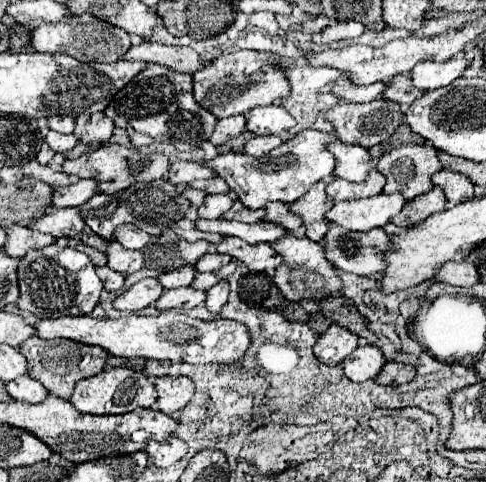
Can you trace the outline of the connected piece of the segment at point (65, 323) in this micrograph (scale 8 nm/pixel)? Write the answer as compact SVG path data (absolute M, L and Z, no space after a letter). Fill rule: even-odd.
M163 311L153 317L121 317L121 319L95 319L89 315L43 319L33 323L37 335L43 339L67 337L87 345L99 345L117 357L145 357L161 361L183 361L183 363L235 363L243 357L251 345L249 331L243 323L233 319L193 319L183 313Z

